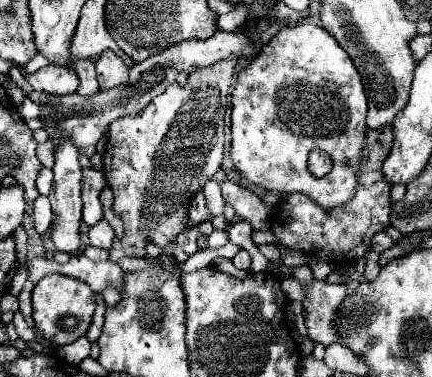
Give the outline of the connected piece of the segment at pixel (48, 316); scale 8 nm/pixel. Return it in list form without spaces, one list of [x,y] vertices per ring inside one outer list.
[[[47,275],[33,289],[33,319],[37,331],[55,345],[67,345],[87,333],[95,311],[95,293],[83,281],[65,275]]]

